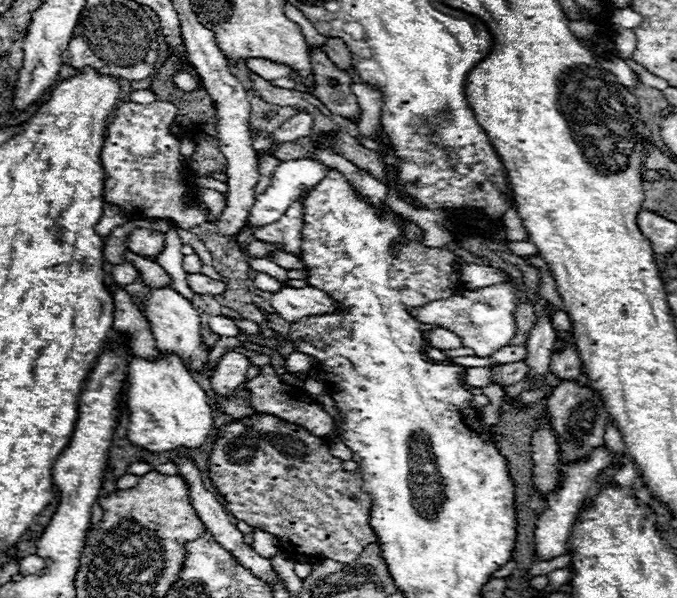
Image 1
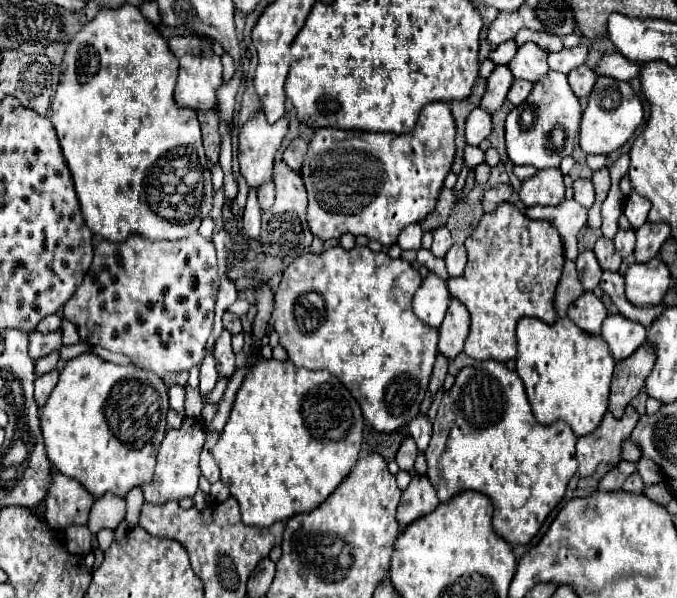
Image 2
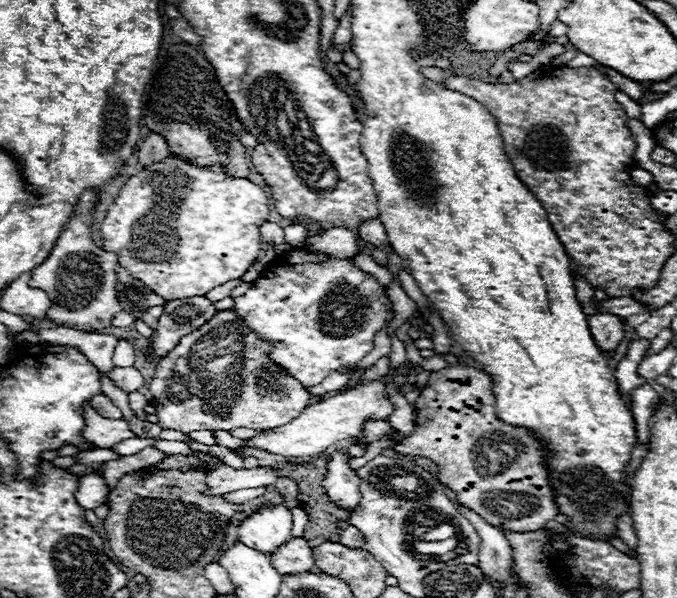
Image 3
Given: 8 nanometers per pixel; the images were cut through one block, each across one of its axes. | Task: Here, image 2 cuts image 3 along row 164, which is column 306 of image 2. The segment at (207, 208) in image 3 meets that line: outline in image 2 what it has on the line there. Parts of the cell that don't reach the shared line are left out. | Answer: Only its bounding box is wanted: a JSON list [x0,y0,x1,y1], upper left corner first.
[298,102,456,246]

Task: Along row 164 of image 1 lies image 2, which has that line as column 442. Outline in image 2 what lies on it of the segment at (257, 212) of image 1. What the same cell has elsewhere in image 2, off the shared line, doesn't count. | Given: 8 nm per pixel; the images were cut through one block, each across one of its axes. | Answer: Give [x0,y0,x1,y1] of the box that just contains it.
[414,272,450,328]

